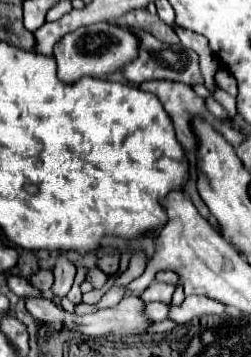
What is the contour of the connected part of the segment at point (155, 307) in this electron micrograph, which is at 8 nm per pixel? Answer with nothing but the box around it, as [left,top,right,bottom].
[147,302,171,322]

